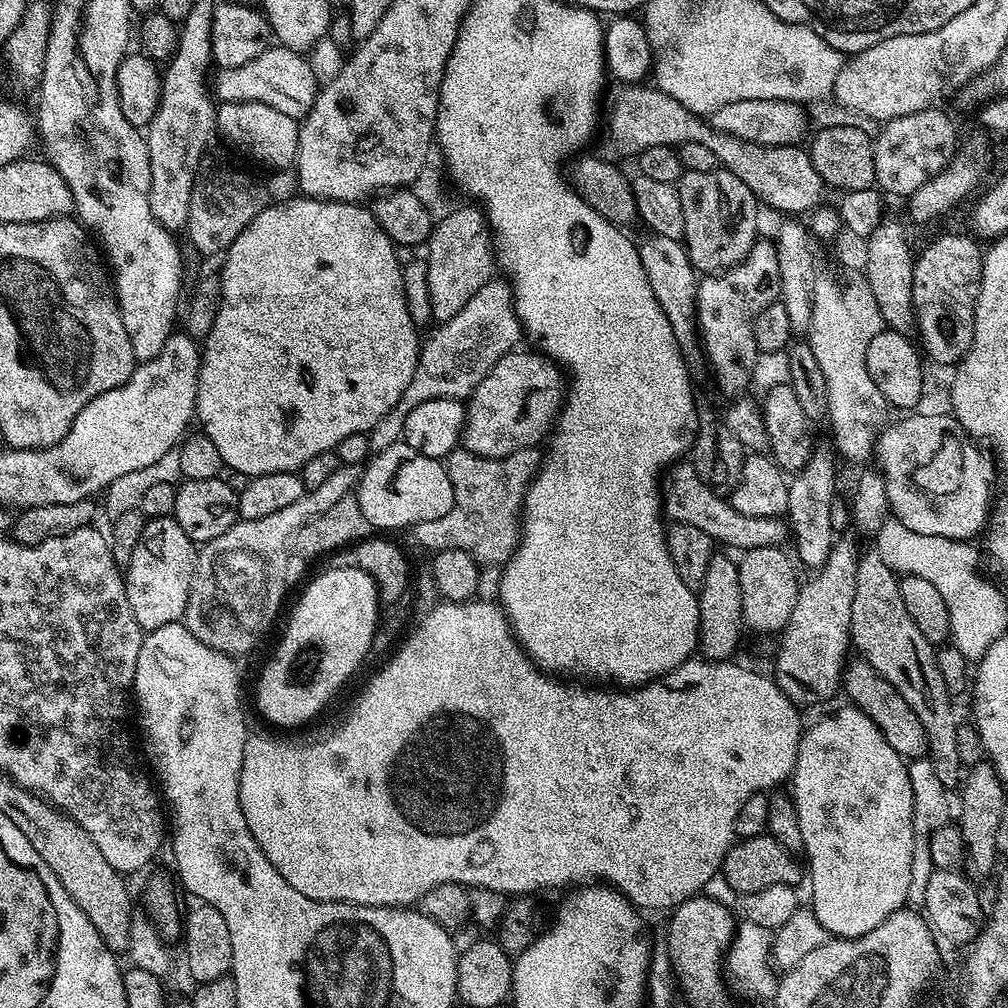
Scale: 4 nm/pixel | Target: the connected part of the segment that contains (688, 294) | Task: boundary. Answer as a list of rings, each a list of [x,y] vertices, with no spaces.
[[[655,234],[645,235],[644,241],[639,241],[640,256],[646,261],[644,269],[648,279],[648,288],[654,290],[654,298],[658,298],[658,304],[662,306],[662,312],[670,322],[674,330],[676,340],[685,353],[691,354],[698,348],[698,329],[696,327],[696,286],[698,283],[698,273],[696,267],[690,262],[688,250],[680,240],[671,240],[665,236]]]

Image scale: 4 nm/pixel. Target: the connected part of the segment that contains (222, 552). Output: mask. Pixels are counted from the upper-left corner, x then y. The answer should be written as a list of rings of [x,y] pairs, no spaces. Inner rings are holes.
[[[341,466],[322,482],[322,486],[314,486],[311,490],[305,490],[302,498],[291,506],[285,506],[275,514],[269,514],[267,518],[254,518],[253,520],[237,520],[226,534],[221,534],[210,542],[206,542],[197,551],[196,569],[190,582],[190,598],[186,598],[186,610],[182,617],[184,627],[198,638],[206,646],[210,646],[215,652],[222,652],[225,656],[239,658],[243,652],[248,652],[264,636],[264,631],[276,620],[280,612],[280,599],[284,596],[284,583],[288,580],[288,556],[290,557],[290,545],[292,537],[296,535],[306,522],[310,522],[316,516],[320,516],[334,502],[340,501],[349,495],[360,482],[361,469],[356,466]]]

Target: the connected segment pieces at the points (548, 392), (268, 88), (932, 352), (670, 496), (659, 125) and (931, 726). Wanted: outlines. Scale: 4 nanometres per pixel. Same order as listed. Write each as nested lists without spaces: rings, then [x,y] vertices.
[[[509,350],[478,382],[466,401],[466,415],[464,418],[464,435],[462,447],[478,454],[482,458],[502,458],[506,454],[514,454],[523,448],[539,445],[539,440],[551,433],[566,395],[566,376],[558,367],[555,360],[548,359],[535,351],[520,352]]]
[[[270,46],[258,54],[258,58],[250,58],[250,62],[242,66],[221,68],[214,76],[214,96],[217,101],[226,104],[262,102],[266,106],[274,106],[274,110],[282,110],[282,114],[290,114],[290,118],[297,122],[303,120],[312,109],[317,91],[318,81],[309,61],[301,53],[283,46]]]
[[[971,235],[968,236],[940,236],[937,240],[930,241],[915,257],[915,327],[920,332],[919,343],[922,345],[923,355],[927,359],[929,356],[936,364],[959,364],[960,359],[970,350],[974,338],[976,299],[980,293],[984,257],[982,248],[975,244],[977,241]]]
[[[677,462],[667,469],[662,484],[662,512],[669,521],[698,526],[698,530],[705,532],[717,545],[725,544],[728,548],[774,548],[783,545],[783,540],[790,536],[787,519],[778,516],[750,518],[750,514],[738,514],[731,499],[706,486],[690,462]]]
[[[635,83],[616,87],[620,88],[612,92],[612,105],[606,108],[608,136],[612,139],[614,151],[635,157],[650,146],[679,146],[686,142],[699,142],[713,152],[719,167],[742,178],[742,182],[750,186],[757,201],[765,205],[768,203],[780,212],[788,212],[784,214],[807,213],[821,207],[820,199],[826,193],[826,185],[818,170],[814,170],[811,155],[805,149],[803,152],[803,147],[790,144],[755,144],[750,140],[734,138],[713,128],[705,117],[686,110],[686,106],[655,86],[640,88],[644,86]]]
[[[875,550],[861,551],[859,558],[854,574],[854,606],[850,606],[852,648],[860,651],[857,653],[910,702],[910,710],[918,714],[922,730],[926,730],[927,759],[932,761],[942,786],[955,789],[965,771],[964,764],[958,760],[960,724],[952,709],[953,693],[946,690],[946,682],[942,682],[942,673],[938,671],[936,648],[923,636],[922,630],[918,630],[914,618],[910,618],[906,602],[902,602],[897,573],[882,562],[882,554]]]

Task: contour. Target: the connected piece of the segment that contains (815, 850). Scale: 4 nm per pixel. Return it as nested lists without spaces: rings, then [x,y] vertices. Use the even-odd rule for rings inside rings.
[[[855,706],[847,707],[840,708],[837,712],[822,717],[817,724],[812,724],[809,728],[807,725],[803,729],[798,754],[796,755],[796,765],[790,777],[790,785],[792,784],[790,799],[796,806],[798,830],[802,834],[802,842],[804,843],[802,852],[803,855],[808,855],[806,872],[807,875],[808,872],[812,875],[812,901],[810,901],[810,907],[813,914],[818,918],[818,922],[822,922],[822,926],[827,930],[829,937],[842,940],[870,934],[870,930],[874,930],[874,926],[882,926],[882,922],[886,922],[886,918],[890,918],[890,914],[894,914],[899,908],[905,907],[908,891],[910,890],[910,858],[912,857],[912,849],[916,846],[916,836],[912,831],[914,798],[910,790],[908,764],[903,756],[897,754],[894,746],[890,746],[890,742],[886,742],[882,730],[862,709]]]

